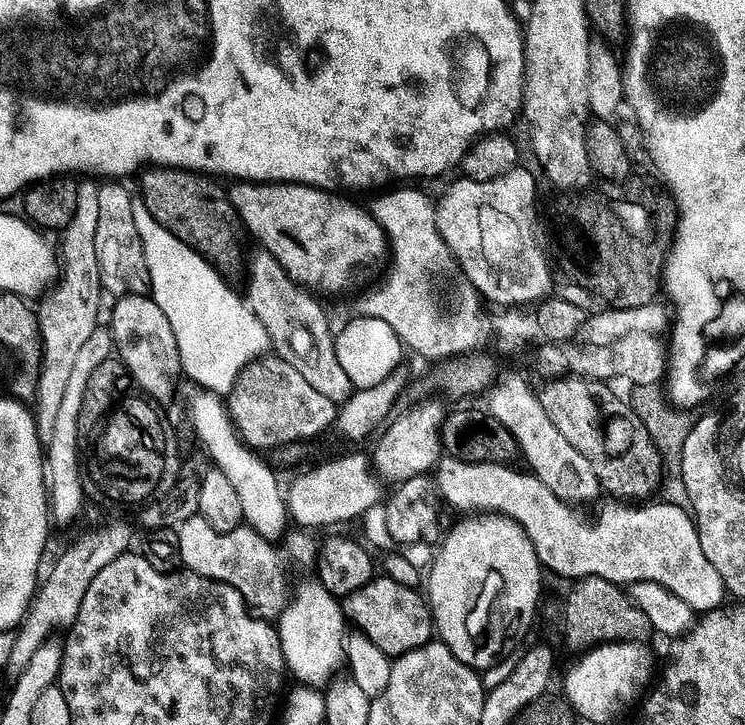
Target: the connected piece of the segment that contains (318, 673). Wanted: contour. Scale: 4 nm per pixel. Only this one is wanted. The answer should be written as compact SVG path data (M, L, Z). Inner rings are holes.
M319 582L295 589L290 603L278 621L278 631L288 672L296 675L301 685L320 690L332 684L336 671L345 667L346 617L341 601L331 596Z

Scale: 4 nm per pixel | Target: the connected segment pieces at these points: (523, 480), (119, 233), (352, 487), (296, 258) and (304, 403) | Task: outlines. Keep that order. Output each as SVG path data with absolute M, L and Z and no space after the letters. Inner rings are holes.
M444 456L441 457L437 463L436 471L434 474L434 481L436 483L437 492L441 496L441 499L446 503L446 501L454 508L462 510L461 512L466 514L472 514L476 511L483 510L488 514L503 514L508 516L513 522L518 526L522 526L522 530L530 538L530 542L534 546L534 550L538 554L540 559L540 567L547 570L549 573L552 572L556 576L565 576L568 582L575 582L585 579L588 576L597 576L598 578L608 579L611 583L619 586L627 586L626 584L631 584L631 586L637 586L640 583L656 583L665 587L666 590L677 595L678 598L686 602L686 605L692 608L692 611L696 614L703 614L705 612L715 612L717 608L721 607L725 603L726 596L686 596L686 590L696 590L696 594L702 594L702 592L712 592L712 586L718 584L718 575L715 570L710 566L710 562L706 558L706 554L702 550L702 542L700 541L700 535L696 529L695 519L690 515L689 509L687 507L679 508L676 504L656 504L657 502L648 502L643 506L629 506L624 502L608 502L604 509L600 512L600 517L591 524L588 520L583 520L579 516L578 511L573 510L568 504L559 500L558 497L553 494L550 489L540 481L536 475L526 474L523 476L520 472L515 472L512 466L508 464L497 464L495 468L476 468L476 463L470 463L468 461L460 460L456 457Z
M104 182L99 185L99 221L95 231L95 249L98 258L98 274L103 291L112 298L129 295L130 289L140 290L145 287L143 275L132 272L128 276L128 248L142 249L142 238L138 234L138 222L134 222L134 197L124 189L120 182ZM128 284L132 288L128 288Z
M352 452L349 456L340 456L329 464L322 464L306 476L300 476L292 484L292 489L287 489L286 501L288 514L293 521L296 520L306 528L328 528L331 524L344 524L347 520L359 521L372 507L381 503L380 495L384 488L380 485L381 479L374 471L374 464L360 452Z
M236 182L231 185L228 200L240 220L252 231L254 239L263 251L269 252L282 266L282 270L295 284L313 293L329 292L336 296L348 292L356 284L363 268L376 264L390 252L388 236L384 228L373 218L367 207L351 204L343 195L332 190L310 188L307 184L254 184Z
M279 358L268 359L252 361L227 393L228 415L240 439L253 450L275 450L297 445L304 442L300 440L310 440L328 427L331 429L337 421L337 404L318 394L294 366Z

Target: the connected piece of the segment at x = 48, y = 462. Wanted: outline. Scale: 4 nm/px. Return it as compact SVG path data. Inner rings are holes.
M100 326L90 338L86 346L79 351L78 360L74 365L74 372L67 383L66 394L63 395L62 406L59 407L58 422L54 425L54 438L46 446L44 461L44 483L48 485L48 499L50 501L50 516L60 524L72 524L80 516L84 508L84 484L82 475L82 433L80 430L80 415L82 414L82 398L86 398L86 386L90 382L90 374L98 370L114 356L114 345L111 331Z

